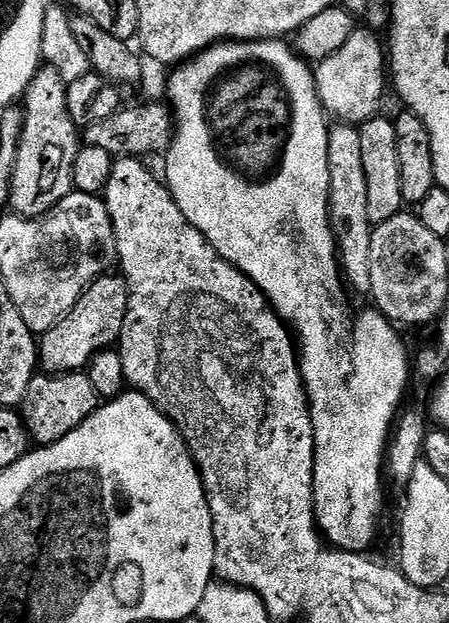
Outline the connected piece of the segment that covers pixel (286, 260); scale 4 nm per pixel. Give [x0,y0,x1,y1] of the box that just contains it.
[164,38,412,552]

